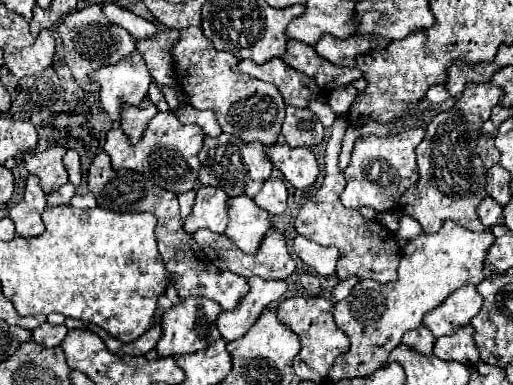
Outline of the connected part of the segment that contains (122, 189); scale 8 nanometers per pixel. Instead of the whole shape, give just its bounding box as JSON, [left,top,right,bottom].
[87,152,249,310]

